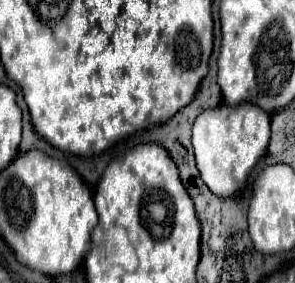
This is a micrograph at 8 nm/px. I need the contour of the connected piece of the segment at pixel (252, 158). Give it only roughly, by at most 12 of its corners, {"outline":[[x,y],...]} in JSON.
{"outline":[[255,104],[205,110],[195,162],[213,194],[233,198],[269,146]]}

